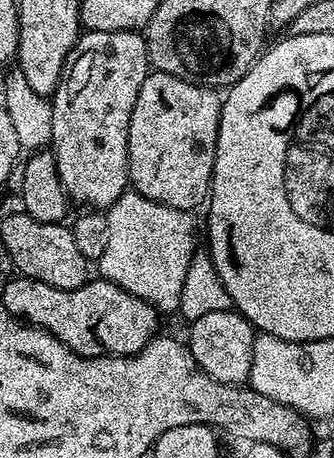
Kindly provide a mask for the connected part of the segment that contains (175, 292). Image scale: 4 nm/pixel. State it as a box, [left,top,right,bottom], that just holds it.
[97,190,195,313]

